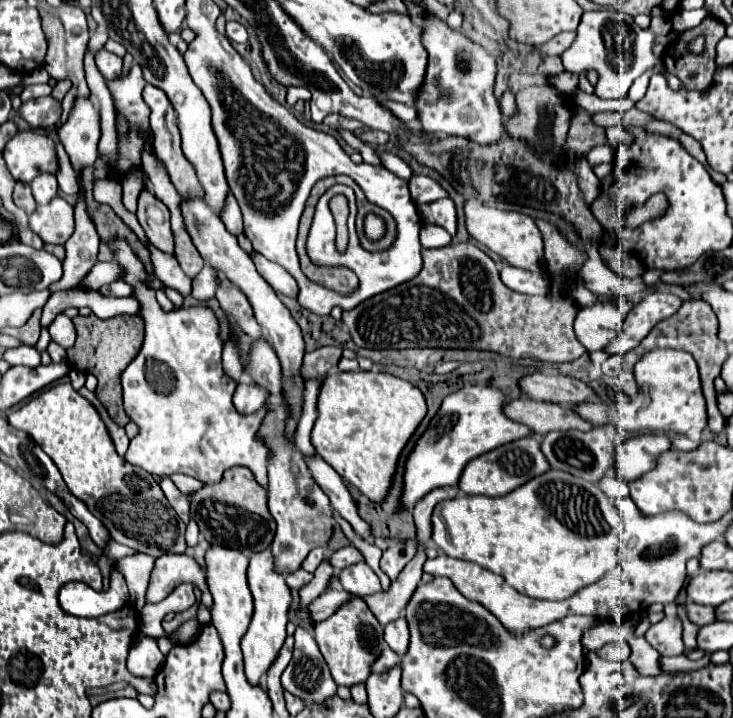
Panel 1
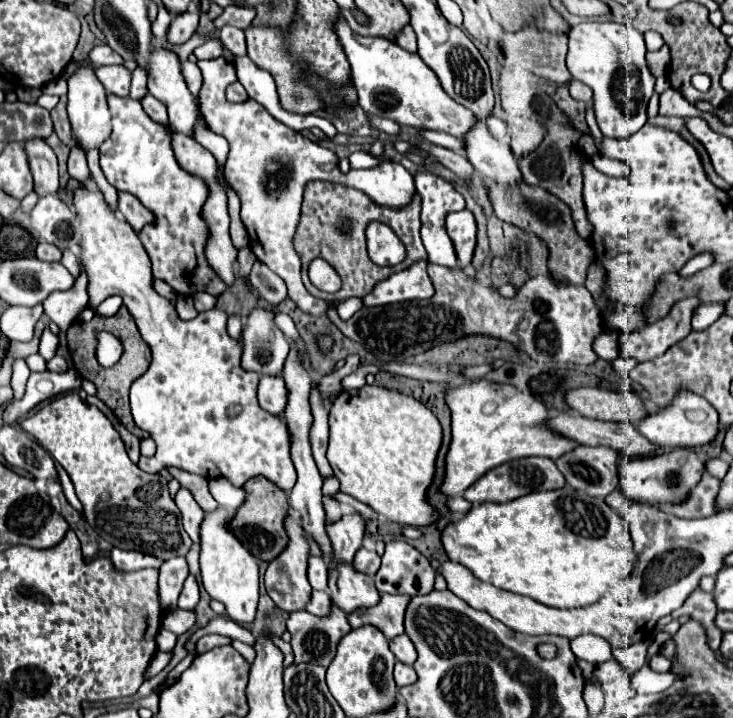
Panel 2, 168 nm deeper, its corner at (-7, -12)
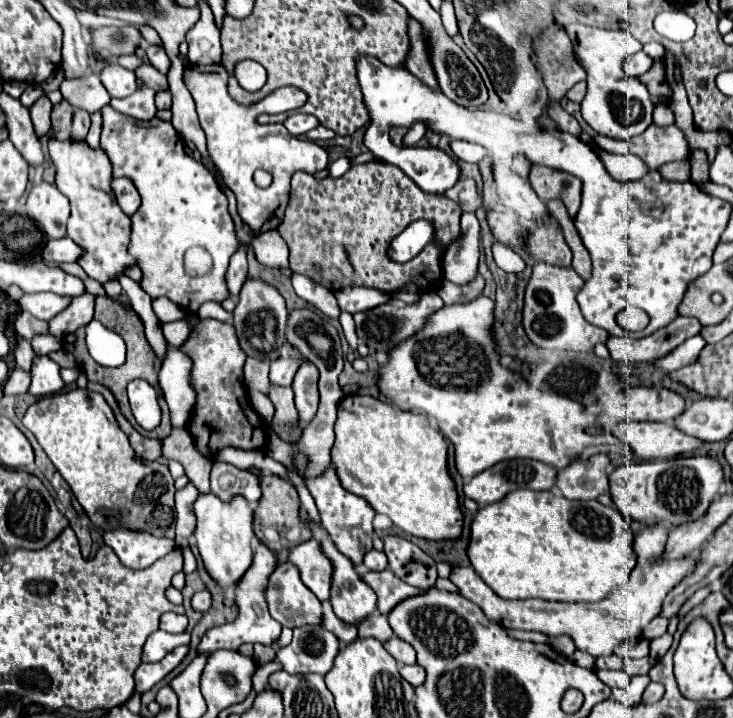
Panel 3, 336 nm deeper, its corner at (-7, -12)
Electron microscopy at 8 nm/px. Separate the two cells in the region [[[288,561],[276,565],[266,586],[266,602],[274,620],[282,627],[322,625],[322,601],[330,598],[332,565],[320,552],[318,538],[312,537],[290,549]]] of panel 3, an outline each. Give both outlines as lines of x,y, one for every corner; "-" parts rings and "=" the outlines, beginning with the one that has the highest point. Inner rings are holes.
312,537
290,549
288,561
299,569
303,584
319,601
330,598
332,565
320,552
318,538
=
292,562
276,565
266,586
266,602
272,618
282,627
322,625
322,601
303,584

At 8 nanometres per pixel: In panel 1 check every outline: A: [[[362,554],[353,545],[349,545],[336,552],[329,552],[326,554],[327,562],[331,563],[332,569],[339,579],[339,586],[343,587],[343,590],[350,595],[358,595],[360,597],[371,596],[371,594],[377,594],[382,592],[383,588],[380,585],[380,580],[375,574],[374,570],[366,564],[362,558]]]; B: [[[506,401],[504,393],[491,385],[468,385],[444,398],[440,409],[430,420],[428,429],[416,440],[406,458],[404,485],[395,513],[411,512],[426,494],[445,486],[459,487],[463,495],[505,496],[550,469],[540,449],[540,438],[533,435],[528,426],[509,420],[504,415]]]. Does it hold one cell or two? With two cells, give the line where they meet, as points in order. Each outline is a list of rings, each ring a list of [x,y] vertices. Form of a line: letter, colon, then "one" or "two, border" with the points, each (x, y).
A: two, border (362, 560), (343, 567), (336, 574)
B: two, border (531, 433), (512, 441), (507, 441), (474, 457), (463, 468), (458, 480), (459, 486)

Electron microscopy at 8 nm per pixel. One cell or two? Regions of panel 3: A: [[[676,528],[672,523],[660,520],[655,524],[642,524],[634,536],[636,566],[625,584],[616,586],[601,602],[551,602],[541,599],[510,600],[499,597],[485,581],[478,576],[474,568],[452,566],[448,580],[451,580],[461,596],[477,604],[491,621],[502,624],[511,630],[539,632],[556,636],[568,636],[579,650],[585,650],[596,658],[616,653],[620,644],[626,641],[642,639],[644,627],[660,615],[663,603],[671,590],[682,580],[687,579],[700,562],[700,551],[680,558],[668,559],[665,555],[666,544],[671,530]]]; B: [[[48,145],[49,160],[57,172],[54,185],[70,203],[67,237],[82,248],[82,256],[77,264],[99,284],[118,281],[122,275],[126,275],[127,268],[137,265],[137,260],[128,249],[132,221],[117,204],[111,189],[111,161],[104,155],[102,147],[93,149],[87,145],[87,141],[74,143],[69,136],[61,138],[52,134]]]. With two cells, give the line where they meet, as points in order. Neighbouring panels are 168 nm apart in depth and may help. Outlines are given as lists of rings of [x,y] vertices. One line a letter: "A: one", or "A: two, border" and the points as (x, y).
A: one
B: one

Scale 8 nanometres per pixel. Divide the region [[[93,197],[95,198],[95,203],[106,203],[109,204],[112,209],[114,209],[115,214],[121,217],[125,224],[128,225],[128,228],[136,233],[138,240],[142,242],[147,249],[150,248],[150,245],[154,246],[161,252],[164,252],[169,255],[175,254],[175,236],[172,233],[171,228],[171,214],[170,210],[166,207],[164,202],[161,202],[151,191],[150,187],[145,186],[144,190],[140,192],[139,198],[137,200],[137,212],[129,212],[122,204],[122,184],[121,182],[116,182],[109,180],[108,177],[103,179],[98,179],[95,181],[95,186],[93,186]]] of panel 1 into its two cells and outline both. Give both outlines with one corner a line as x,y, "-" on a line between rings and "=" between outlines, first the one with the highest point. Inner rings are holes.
106,177
95,181
95,186
93,187
93,197
95,198
95,203
109,204
112,209
114,209
115,214
121,217
125,224
128,225
128,228
131,228
131,230
136,233
136,237
138,237
138,240
142,242
142,245
149,249
150,240
148,240
146,232
144,232
144,229
140,226
138,217
135,213
129,212
129,210
124,207
124,204
122,204
123,191
121,182
109,180
108,177
=
148,186
140,192
137,203
135,214
150,240
150,245
166,254
175,254
175,236
171,228
170,210

